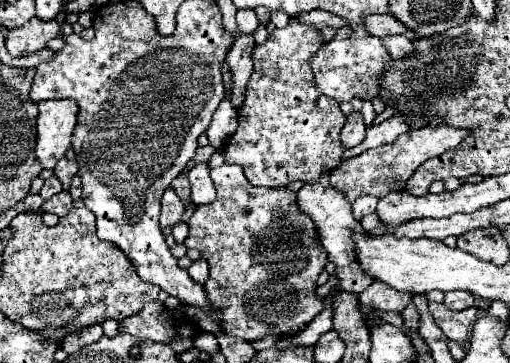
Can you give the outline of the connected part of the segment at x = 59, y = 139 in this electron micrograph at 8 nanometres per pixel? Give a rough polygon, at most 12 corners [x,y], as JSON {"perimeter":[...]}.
{"perimeter":[[41,101],[37,159],[53,169],[71,147],[79,105]]}

